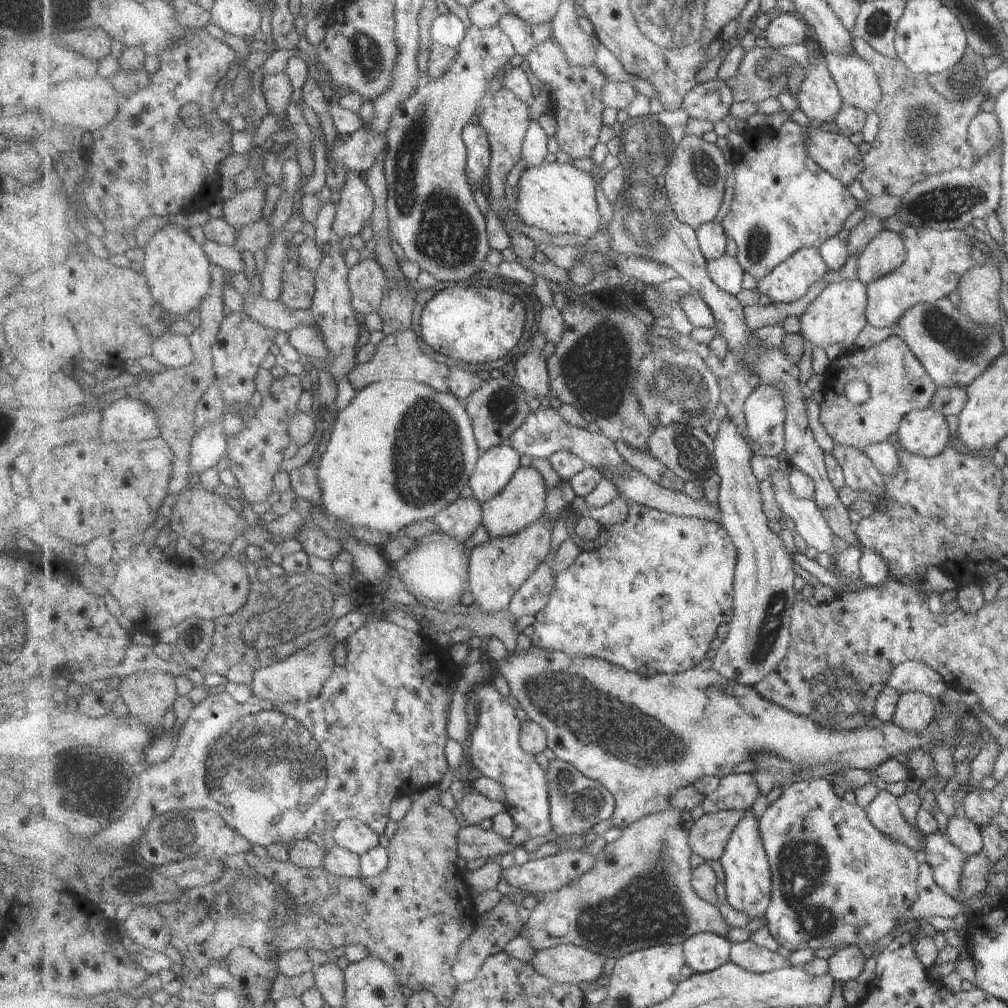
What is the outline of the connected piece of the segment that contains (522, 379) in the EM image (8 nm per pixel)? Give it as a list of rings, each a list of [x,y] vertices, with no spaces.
[[[537,348],[529,349],[529,352],[522,355],[516,362],[515,381],[528,394],[529,398],[542,397],[551,393],[550,375],[543,350]]]

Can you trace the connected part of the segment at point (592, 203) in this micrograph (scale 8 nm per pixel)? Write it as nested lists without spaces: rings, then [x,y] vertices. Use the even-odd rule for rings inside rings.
[[[555,162],[541,164],[537,168],[526,168],[520,177],[515,214],[525,225],[537,227],[547,233],[579,235],[586,240],[595,238],[605,228],[595,198],[596,185],[591,174],[572,164]]]

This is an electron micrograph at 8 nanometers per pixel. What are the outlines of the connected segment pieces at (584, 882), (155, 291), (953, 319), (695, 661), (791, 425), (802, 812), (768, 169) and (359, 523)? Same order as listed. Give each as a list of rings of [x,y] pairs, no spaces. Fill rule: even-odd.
[[[670,809],[660,814],[649,814],[641,818],[641,821],[633,822],[627,829],[623,830],[621,836],[613,843],[606,844],[598,853],[595,868],[587,872],[575,886],[575,904],[579,912],[579,932],[585,942],[573,942],[573,885],[565,886],[559,892],[559,912],[561,904],[567,906],[567,920],[569,928],[563,938],[557,938],[551,934],[551,930],[557,932],[557,894],[553,892],[542,897],[545,902],[545,912],[541,912],[541,901],[535,910],[531,912],[530,920],[525,924],[524,936],[528,939],[534,951],[552,948],[559,944],[572,943],[586,950],[599,954],[605,960],[611,958],[619,960],[626,955],[639,950],[658,945],[681,944],[689,938],[701,932],[713,932],[726,938],[731,926],[723,920],[721,912],[715,904],[705,902],[693,889],[691,870],[692,847],[689,846],[689,836],[692,833],[695,821],[691,818],[691,810]],[[541,920],[547,920],[547,940],[541,940]]]
[[[173,223],[160,229],[155,238],[145,247],[142,262],[144,274],[148,280],[149,290],[169,313],[175,318],[181,318],[185,312],[200,310],[204,298],[212,288],[212,259],[203,250],[203,246],[195,242],[188,230]]]
[[[945,297],[931,304],[917,304],[905,310],[905,314],[893,325],[892,335],[896,335],[905,342],[936,388],[961,387],[965,389],[983,370],[991,366],[995,358],[999,358],[1004,353],[1001,327],[1002,323],[995,324],[989,330],[987,324],[981,326],[977,322],[971,322],[971,318],[961,314],[961,310],[957,310]]]
[[[630,502],[628,517],[611,525],[608,535],[604,545],[583,552],[572,566],[559,572],[549,604],[536,615],[532,646],[563,652],[573,660],[604,659],[629,671],[648,665],[661,674],[696,669],[711,650],[717,628],[734,620],[738,550],[728,531],[715,520],[669,514]]]
[[[685,108],[677,111],[663,111],[659,114],[648,114],[636,118],[629,118],[622,124],[621,149],[619,159],[626,174],[626,182],[613,205],[614,217],[606,226],[613,236],[613,250],[621,252],[627,257],[631,256],[649,258],[657,265],[671,267],[679,277],[691,284],[694,292],[699,294],[705,303],[711,308],[716,320],[719,335],[725,338],[727,349],[747,370],[753,370],[762,384],[781,386],[787,400],[786,417],[786,453],[790,464],[811,476],[815,480],[816,496],[814,502],[818,505],[821,514],[829,524],[833,535],[849,544],[849,547],[863,551],[855,532],[854,524],[849,521],[847,507],[837,499],[836,490],[829,479],[827,471],[827,458],[823,448],[815,438],[815,432],[809,424],[807,406],[805,400],[809,395],[805,383],[798,380],[801,370],[797,364],[793,364],[782,349],[771,347],[764,341],[753,337],[753,330],[747,326],[744,307],[739,300],[723,291],[711,278],[707,269],[708,261],[700,248],[697,232],[687,224],[680,222],[675,215],[670,200],[670,194],[666,187],[668,167],[673,159],[675,150],[679,144],[689,135],[688,123],[691,116],[685,112]]]
[[[829,778],[798,780],[787,788],[783,789],[782,795],[763,813],[761,819],[761,835],[764,839],[765,851],[768,852],[770,867],[772,868],[772,902],[766,914],[767,928],[775,936],[781,947],[789,951],[799,951],[805,948],[826,949],[839,946],[839,944],[861,946],[871,946],[884,935],[888,934],[892,928],[905,914],[905,911],[915,901],[917,896],[917,874],[919,863],[918,854],[905,846],[899,840],[889,838],[887,834],[881,834],[876,827],[872,826],[868,819],[867,812],[851,803],[847,803],[833,794],[833,785]]]
[[[789,120],[777,129],[764,125],[747,129],[744,136],[745,143],[733,152],[734,196],[722,226],[738,245],[736,258],[741,267],[759,282],[799,250],[806,247],[819,249],[829,238],[836,237],[837,232],[843,228],[845,218],[853,212],[855,202],[849,196],[847,187],[843,188],[839,179],[833,178],[812,158],[805,146],[809,128]]]
[[[390,379],[378,381],[371,384],[364,390],[357,391],[349,405],[338,412],[335,425],[332,427],[330,440],[325,452],[322,453],[317,472],[317,482],[321,486],[323,494],[323,506],[329,514],[337,516],[339,520],[349,522],[355,530],[375,530],[383,532],[387,536],[396,536],[399,530],[407,528],[417,522],[424,522],[435,518],[441,510],[445,510],[449,504],[454,504],[463,496],[463,488],[467,488],[471,481],[472,475],[476,473],[477,464],[480,462],[483,451],[477,444],[476,435],[472,427],[472,419],[465,406],[459,402],[457,396],[451,392],[437,392],[433,388],[413,380]]]

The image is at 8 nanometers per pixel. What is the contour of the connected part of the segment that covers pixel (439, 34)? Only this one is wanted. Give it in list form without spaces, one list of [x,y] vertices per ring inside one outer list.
[[[451,13],[439,15],[432,21],[430,27],[432,44],[447,46],[447,48],[458,52],[461,44],[463,44],[463,40],[465,40],[467,36],[467,31],[463,20],[461,20],[459,16]]]

